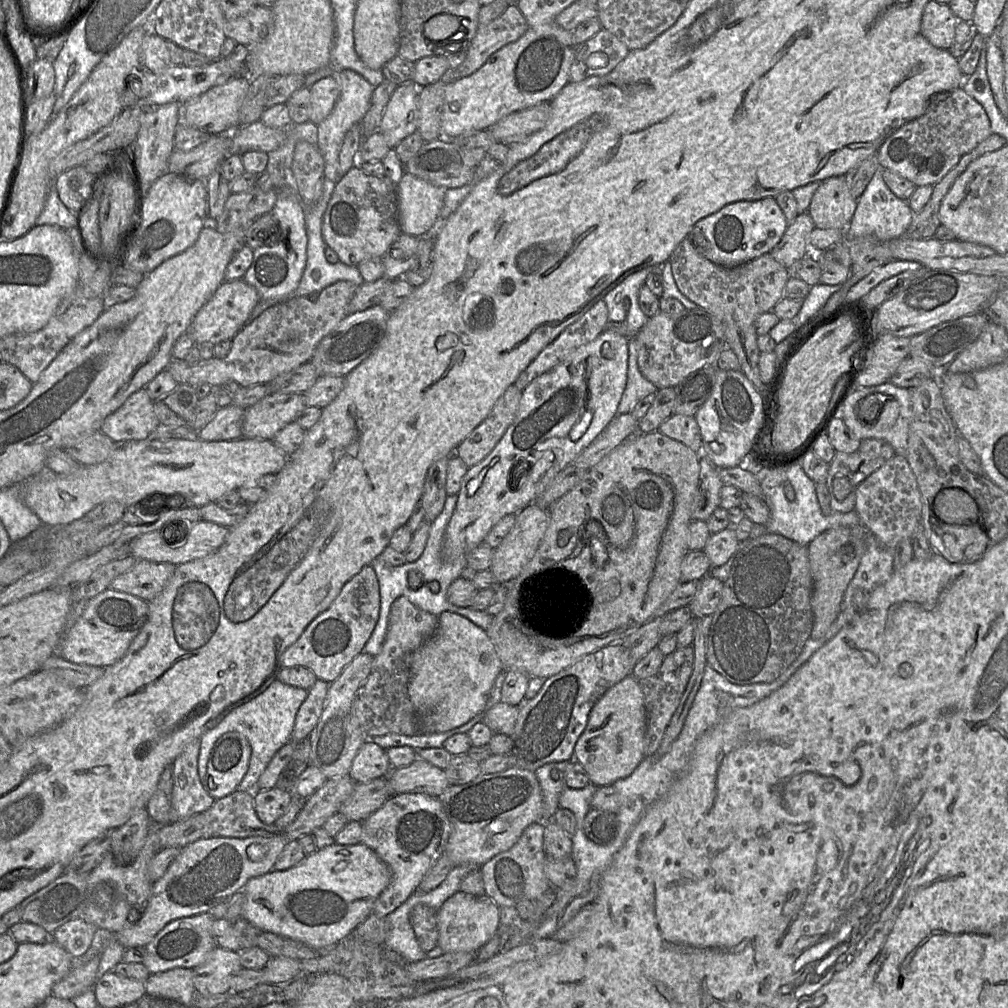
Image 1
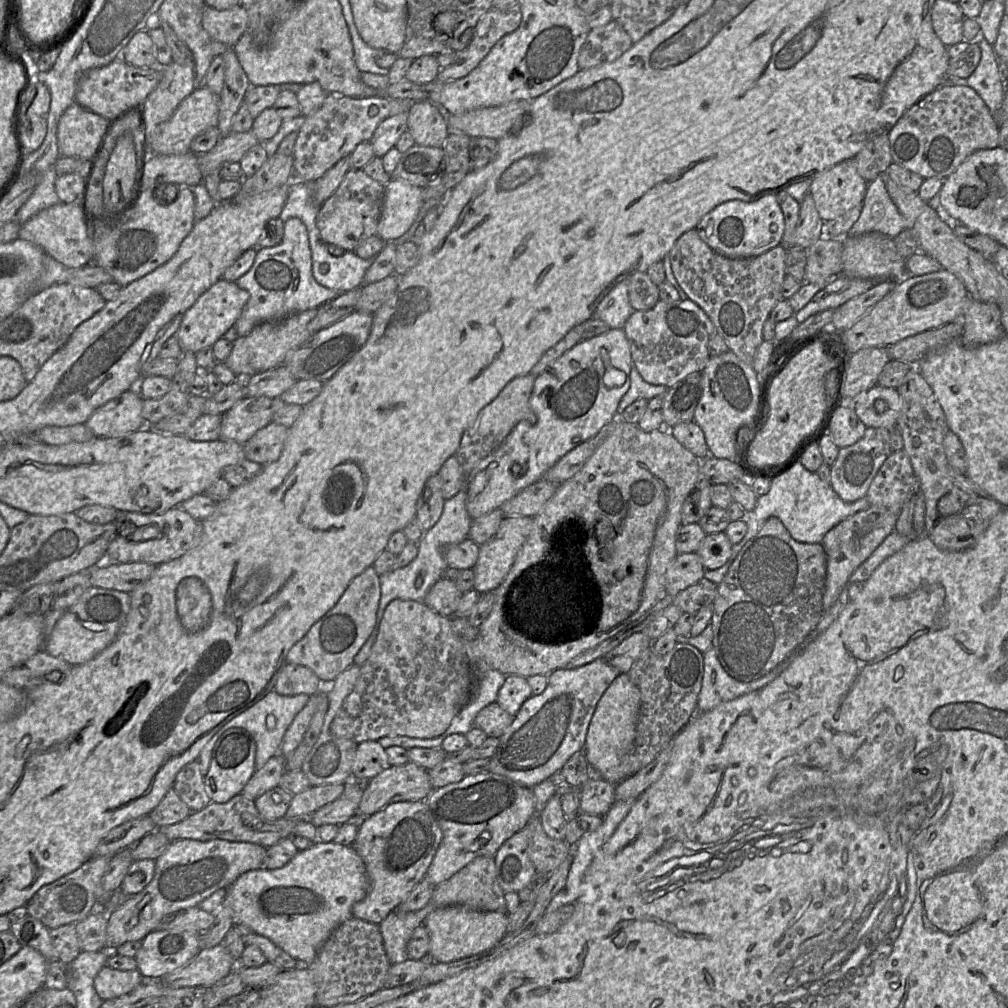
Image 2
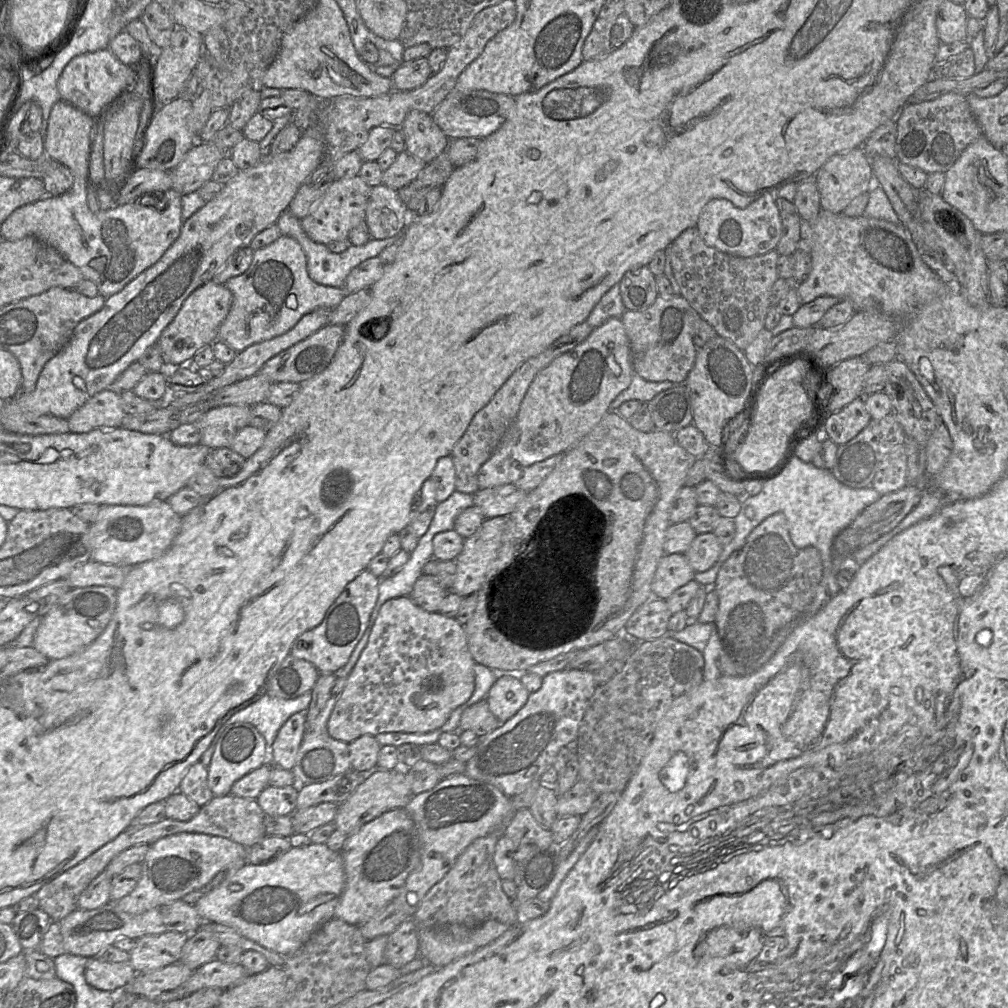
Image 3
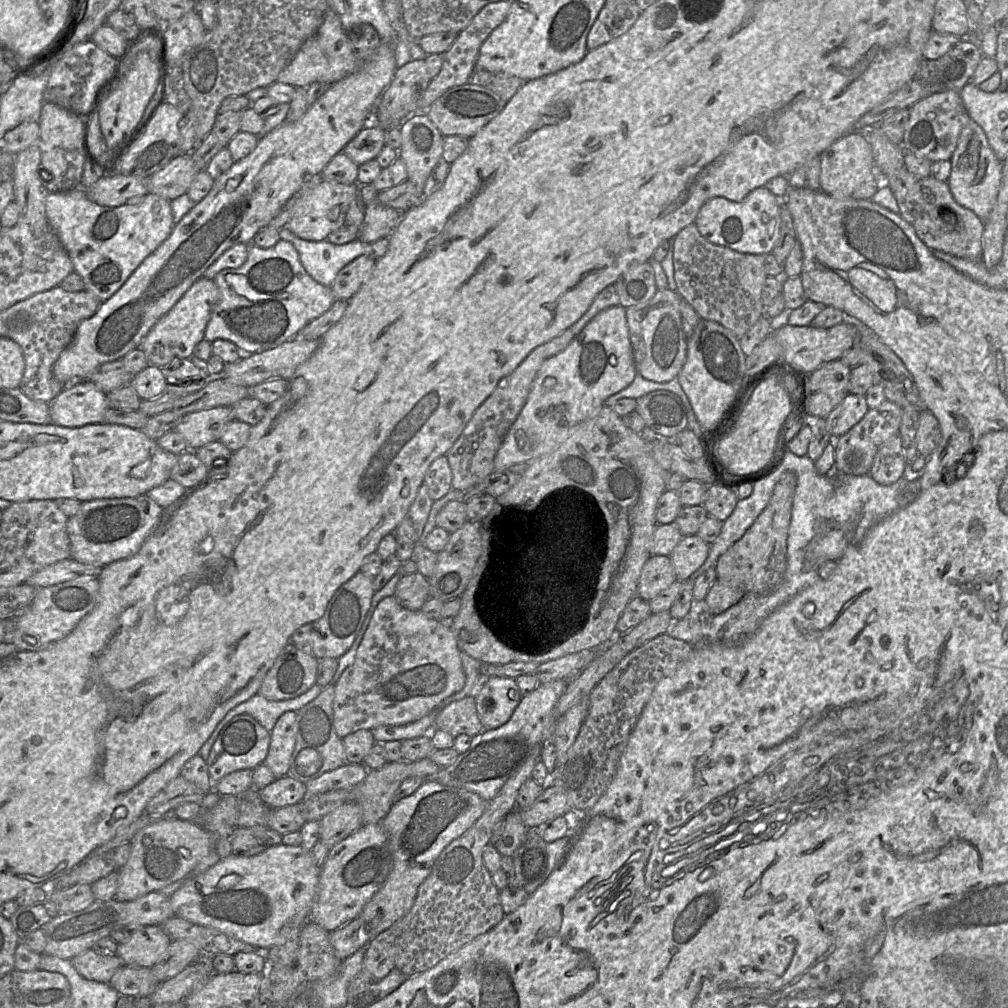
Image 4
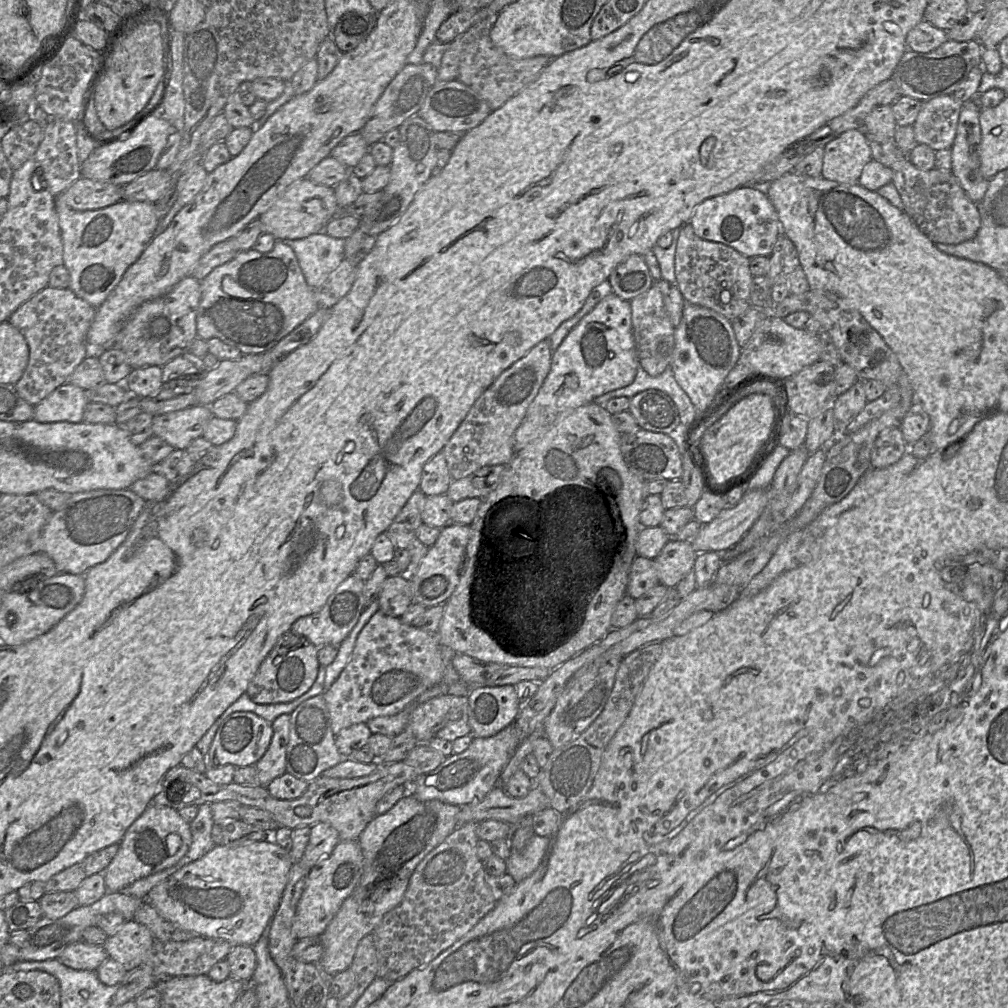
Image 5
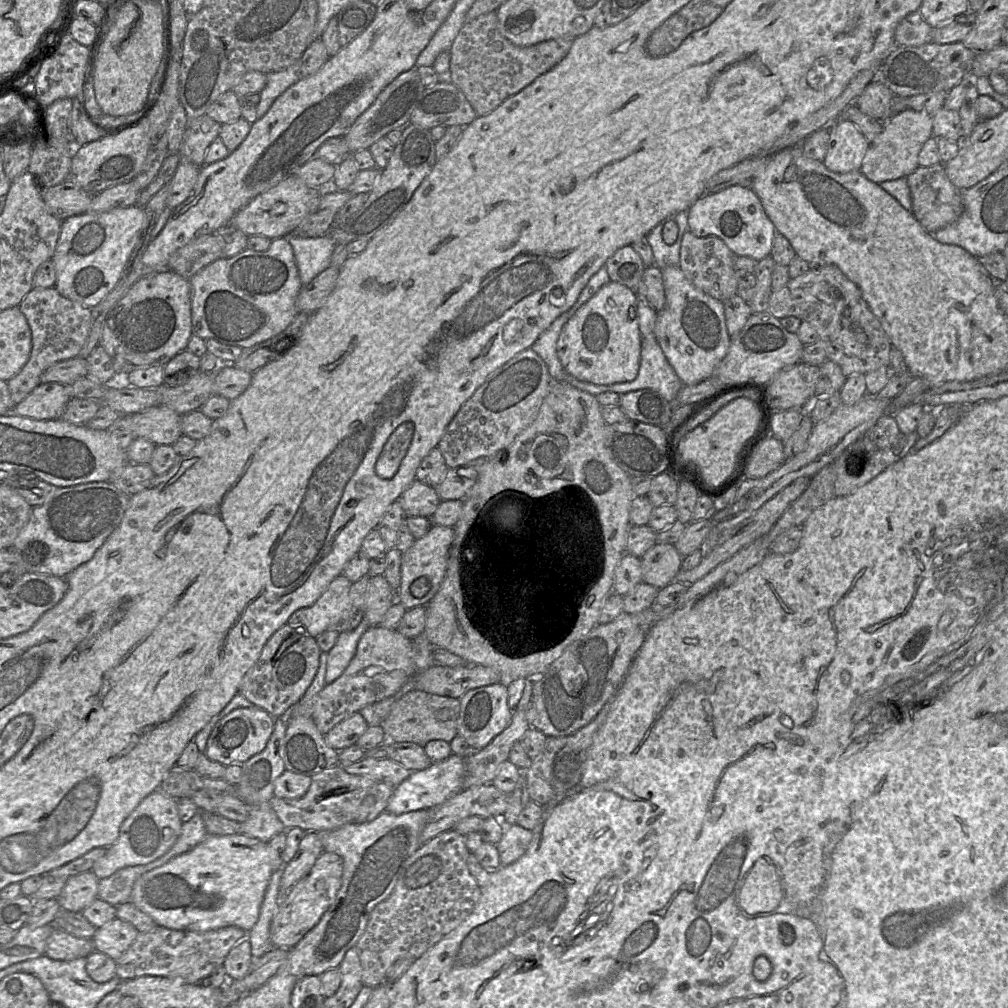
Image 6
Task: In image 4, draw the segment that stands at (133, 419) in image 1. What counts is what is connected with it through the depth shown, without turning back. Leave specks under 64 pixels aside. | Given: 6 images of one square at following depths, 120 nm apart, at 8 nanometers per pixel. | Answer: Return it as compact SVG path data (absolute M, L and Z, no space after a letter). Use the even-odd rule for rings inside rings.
M84 380L66 386L50 403L51 421L64 427L102 423L108 408L107 394Z

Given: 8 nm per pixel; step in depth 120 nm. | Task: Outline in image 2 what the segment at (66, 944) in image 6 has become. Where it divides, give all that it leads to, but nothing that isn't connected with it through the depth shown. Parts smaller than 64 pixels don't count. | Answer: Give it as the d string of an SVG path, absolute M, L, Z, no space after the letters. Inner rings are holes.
M104 966L94 979L94 988L105 1001L126 995L145 981L138 970L120 971Z

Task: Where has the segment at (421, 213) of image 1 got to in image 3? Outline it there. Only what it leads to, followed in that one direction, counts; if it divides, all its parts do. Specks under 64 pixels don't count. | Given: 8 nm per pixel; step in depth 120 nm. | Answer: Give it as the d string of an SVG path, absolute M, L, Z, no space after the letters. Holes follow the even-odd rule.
M384 184L371 187L365 217L371 238L381 240L399 235L405 230L414 214L416 212L409 211L397 190Z

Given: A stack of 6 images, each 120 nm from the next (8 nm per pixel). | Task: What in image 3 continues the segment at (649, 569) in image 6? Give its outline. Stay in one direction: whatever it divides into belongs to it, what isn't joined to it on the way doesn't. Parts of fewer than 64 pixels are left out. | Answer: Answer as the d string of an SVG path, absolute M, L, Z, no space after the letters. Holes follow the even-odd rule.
M714 533L697 534L684 553L694 572L710 569L718 560L723 546Z

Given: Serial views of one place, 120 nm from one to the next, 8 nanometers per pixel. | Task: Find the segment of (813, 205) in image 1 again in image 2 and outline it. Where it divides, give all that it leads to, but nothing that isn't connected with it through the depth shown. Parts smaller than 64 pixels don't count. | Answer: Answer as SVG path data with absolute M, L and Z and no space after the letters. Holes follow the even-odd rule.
M855 159L842 161L811 180L810 195L823 222L832 222L854 207L861 206L868 182L858 173Z

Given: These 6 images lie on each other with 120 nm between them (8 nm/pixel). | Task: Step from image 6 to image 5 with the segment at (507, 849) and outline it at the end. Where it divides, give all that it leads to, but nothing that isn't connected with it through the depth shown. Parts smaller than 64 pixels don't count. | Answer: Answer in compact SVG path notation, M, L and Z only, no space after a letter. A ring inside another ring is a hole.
M533 835L522 851L511 850L510 856L505 860L506 873L516 883L528 878L545 858L551 843L552 837Z

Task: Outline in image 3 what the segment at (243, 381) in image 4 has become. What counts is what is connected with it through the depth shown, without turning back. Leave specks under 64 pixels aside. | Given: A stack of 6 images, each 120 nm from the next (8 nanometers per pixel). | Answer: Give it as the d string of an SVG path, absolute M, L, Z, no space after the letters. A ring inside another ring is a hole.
M327 324L318 331L270 358L259 370L273 382L301 383L321 373L332 361L344 336L344 326Z

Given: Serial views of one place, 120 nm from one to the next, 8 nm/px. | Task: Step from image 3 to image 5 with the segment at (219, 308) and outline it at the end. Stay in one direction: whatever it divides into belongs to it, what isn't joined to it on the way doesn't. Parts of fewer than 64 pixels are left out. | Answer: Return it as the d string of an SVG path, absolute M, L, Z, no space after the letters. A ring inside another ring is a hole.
M189 275L166 294L141 304L117 336L114 347L121 349L134 368L164 366L190 350L197 337L196 317L201 300L201 281Z

